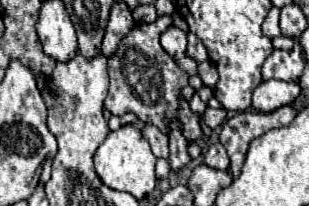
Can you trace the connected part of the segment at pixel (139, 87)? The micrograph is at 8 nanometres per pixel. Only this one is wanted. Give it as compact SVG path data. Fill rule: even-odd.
M160 16L152 24L136 24L128 36L122 38L118 52L108 60L110 90L104 100L104 108L112 114L122 116L124 112L134 112L142 122L154 124L160 132L170 132L170 122L178 120L180 130L188 142L194 142L202 136L200 114L192 114L188 102L182 98L182 88L188 84L188 74L160 48L160 34L172 26L170 16Z

